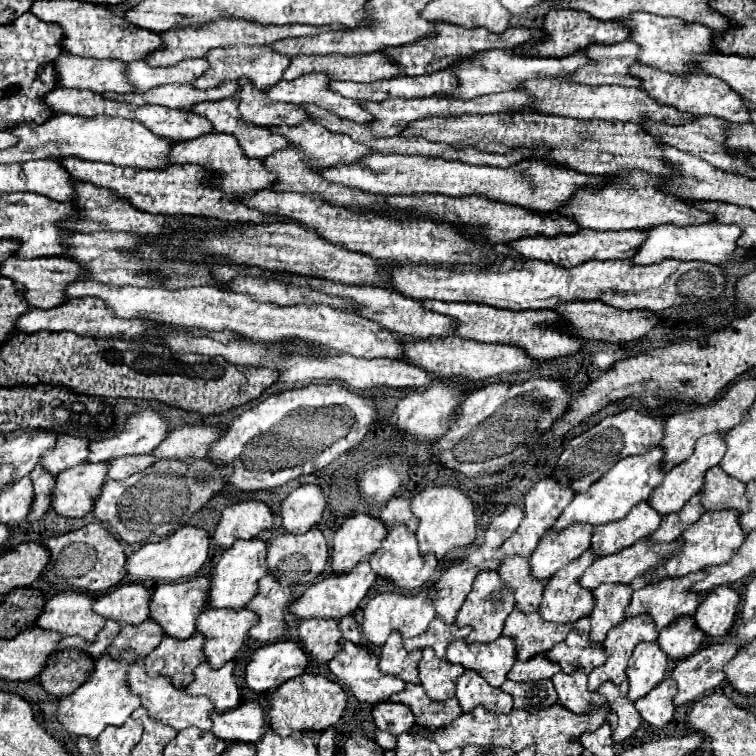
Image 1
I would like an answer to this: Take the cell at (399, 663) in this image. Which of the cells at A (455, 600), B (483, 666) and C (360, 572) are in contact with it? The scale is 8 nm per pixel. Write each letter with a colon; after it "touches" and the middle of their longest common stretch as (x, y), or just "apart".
A: apart
B: apart
C: apart

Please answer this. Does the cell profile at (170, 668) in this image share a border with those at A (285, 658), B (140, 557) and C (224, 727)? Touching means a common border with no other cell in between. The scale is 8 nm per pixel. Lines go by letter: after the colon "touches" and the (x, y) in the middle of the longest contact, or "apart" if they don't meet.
A: apart
B: apart
C: apart

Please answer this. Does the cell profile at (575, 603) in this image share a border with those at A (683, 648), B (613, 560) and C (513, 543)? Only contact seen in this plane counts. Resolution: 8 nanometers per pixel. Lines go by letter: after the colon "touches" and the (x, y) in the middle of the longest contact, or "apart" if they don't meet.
A: apart
B: touches (581, 575)
C: apart

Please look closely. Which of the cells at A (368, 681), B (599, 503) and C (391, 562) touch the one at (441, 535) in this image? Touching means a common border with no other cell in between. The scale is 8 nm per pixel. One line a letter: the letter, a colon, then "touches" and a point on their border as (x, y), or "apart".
A: apart
B: apart
C: touches (423, 554)

